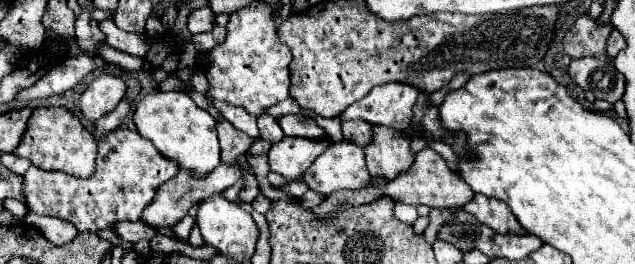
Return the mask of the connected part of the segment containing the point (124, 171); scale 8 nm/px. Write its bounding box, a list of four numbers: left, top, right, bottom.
[23,127,179,231]

